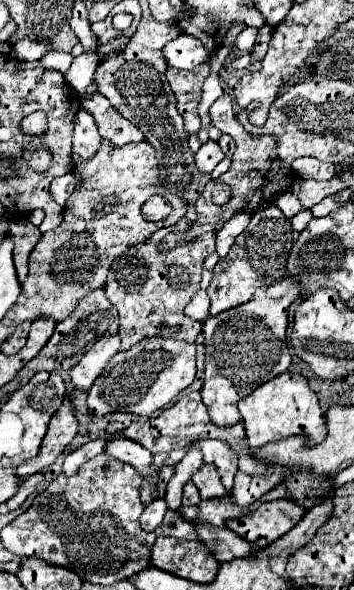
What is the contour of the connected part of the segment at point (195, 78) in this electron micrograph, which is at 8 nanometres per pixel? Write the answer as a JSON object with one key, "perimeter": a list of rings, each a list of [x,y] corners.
{"perimeter":[[[208,63],[199,64],[189,72],[181,72],[175,68],[167,68],[167,72],[165,72],[173,94],[177,96],[177,110],[183,116],[185,130],[189,134],[197,134],[201,128],[197,106],[201,100],[202,85],[209,73],[210,66]]]}

